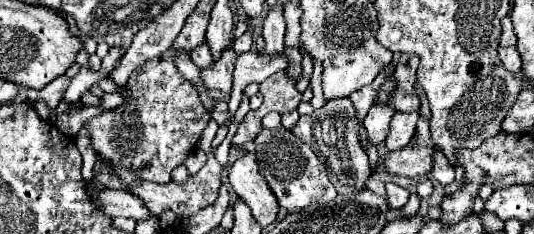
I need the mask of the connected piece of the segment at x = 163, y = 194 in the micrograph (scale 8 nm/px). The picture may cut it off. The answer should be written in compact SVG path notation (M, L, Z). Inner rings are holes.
M211 119L203 131L198 145L198 149L205 151L207 155L207 163L205 163L205 167L203 167L199 173L189 175L185 183L175 183L175 181L165 183L165 185L159 185L159 183L147 183L147 181L137 181L137 177L135 177L129 169L117 169L117 171L115 171L109 163L107 163L107 169L109 169L113 175L117 175L121 181L129 183L129 187L131 187L133 195L141 197L141 199L143 199L143 203L151 209L151 213L153 213L153 215L161 215L163 211L169 211L169 209L171 209L177 217L191 217L191 215L195 215L197 211L201 211L201 209L205 209L205 207L213 205L213 203L215 203L215 199L217 199L217 195L219 195L223 169L221 169L221 165L219 165L219 161L215 159L215 155L211 149L211 143L218 128L219 125L217 122Z

